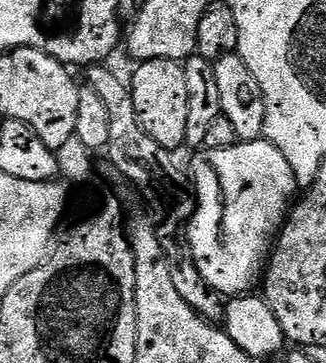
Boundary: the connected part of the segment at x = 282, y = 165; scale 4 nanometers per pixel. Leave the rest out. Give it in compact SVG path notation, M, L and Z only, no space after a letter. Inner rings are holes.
M265 139L244 141L223 149L203 148L195 153L198 154L194 162L188 165L196 194L196 212L188 226L190 254L200 275L204 275L204 279L208 279L216 291L224 295L249 294L253 290L250 288L257 281L259 284L263 276L264 266L295 200L299 186L292 175L292 167L288 167L288 159L284 159L282 152Z

